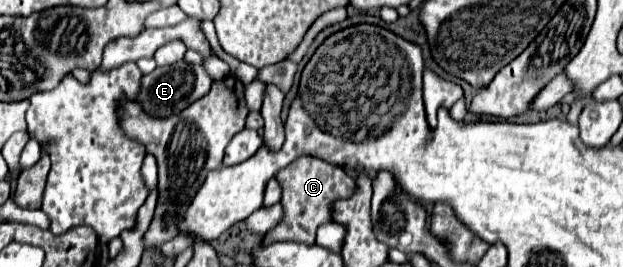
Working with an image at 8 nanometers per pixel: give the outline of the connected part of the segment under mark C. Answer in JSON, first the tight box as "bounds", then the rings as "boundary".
{"bounds":[263,157,355,243],"boundary":[[[297,157],[293,163],[289,163],[285,169],[281,169],[277,173],[277,181],[281,183],[281,189],[283,189],[281,205],[285,209],[285,219],[281,225],[277,225],[273,231],[269,231],[269,235],[265,235],[263,239],[285,239],[285,241],[299,241],[299,243],[315,243],[317,227],[331,221],[331,203],[335,199],[347,197],[355,191],[355,181],[343,169],[329,165],[323,159],[315,161],[315,157]]]}

